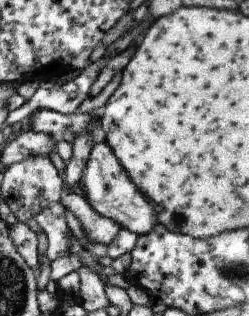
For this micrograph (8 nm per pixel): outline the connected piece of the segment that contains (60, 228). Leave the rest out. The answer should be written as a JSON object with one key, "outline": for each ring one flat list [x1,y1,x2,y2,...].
{"outline":[[58,202,41,208,32,218,44,232,47,240,45,258,49,261,68,254,67,242,72,236,64,221,64,207]]}

